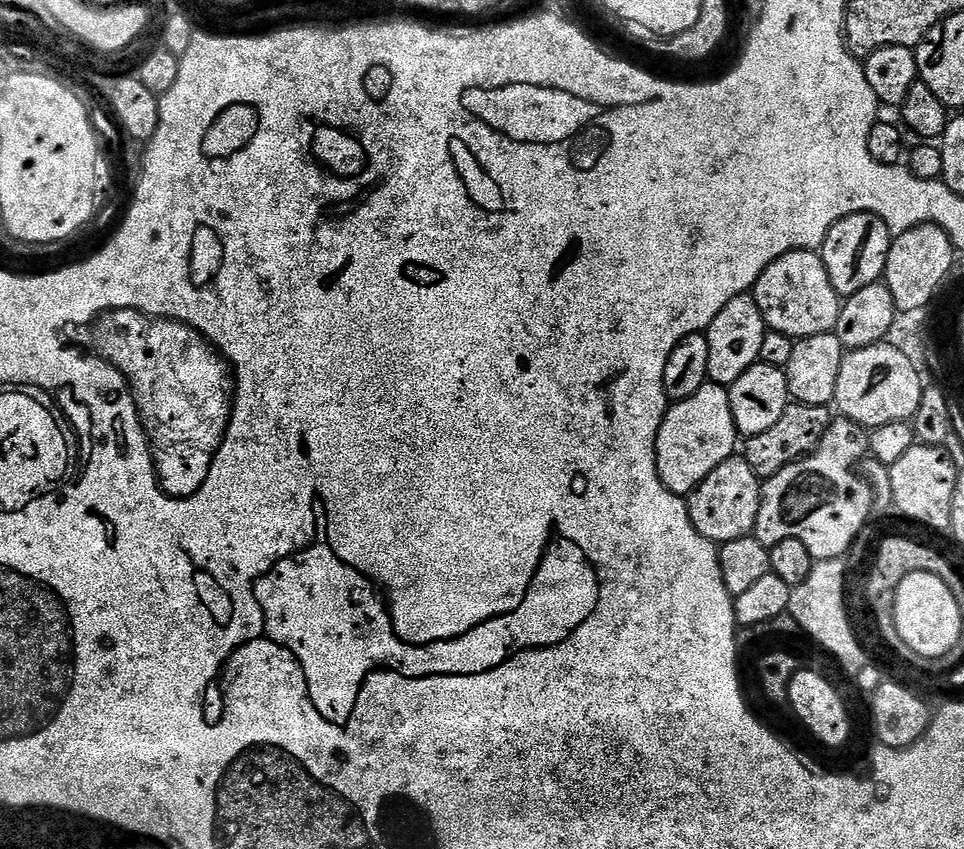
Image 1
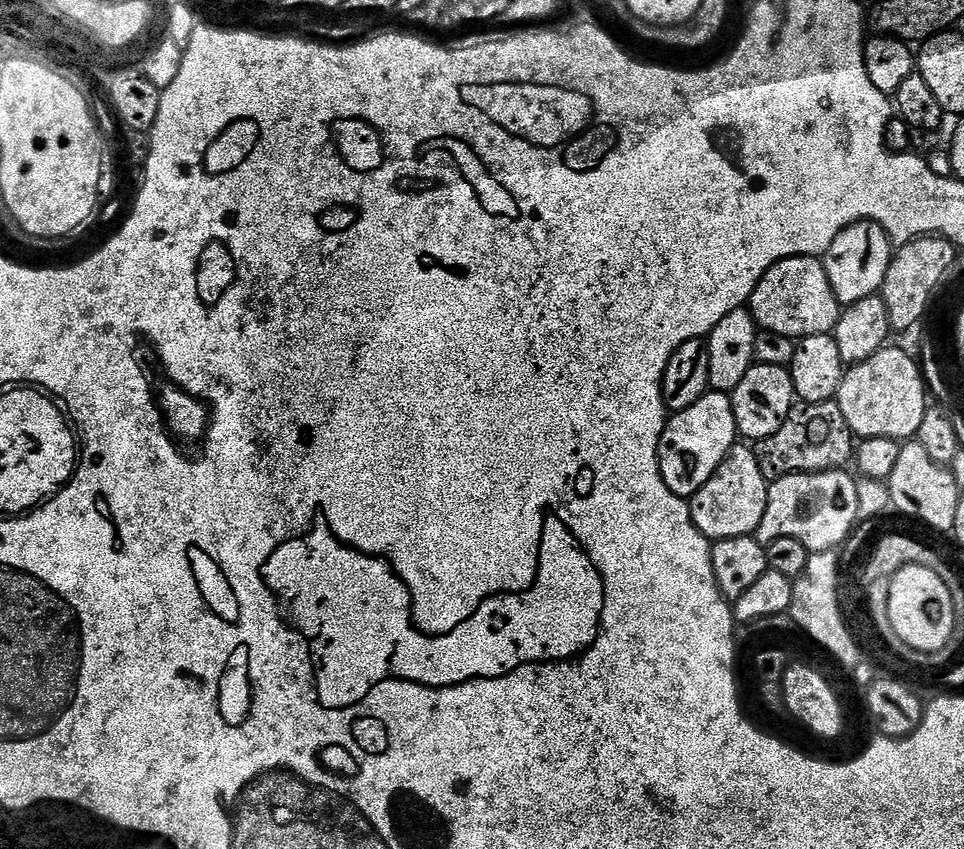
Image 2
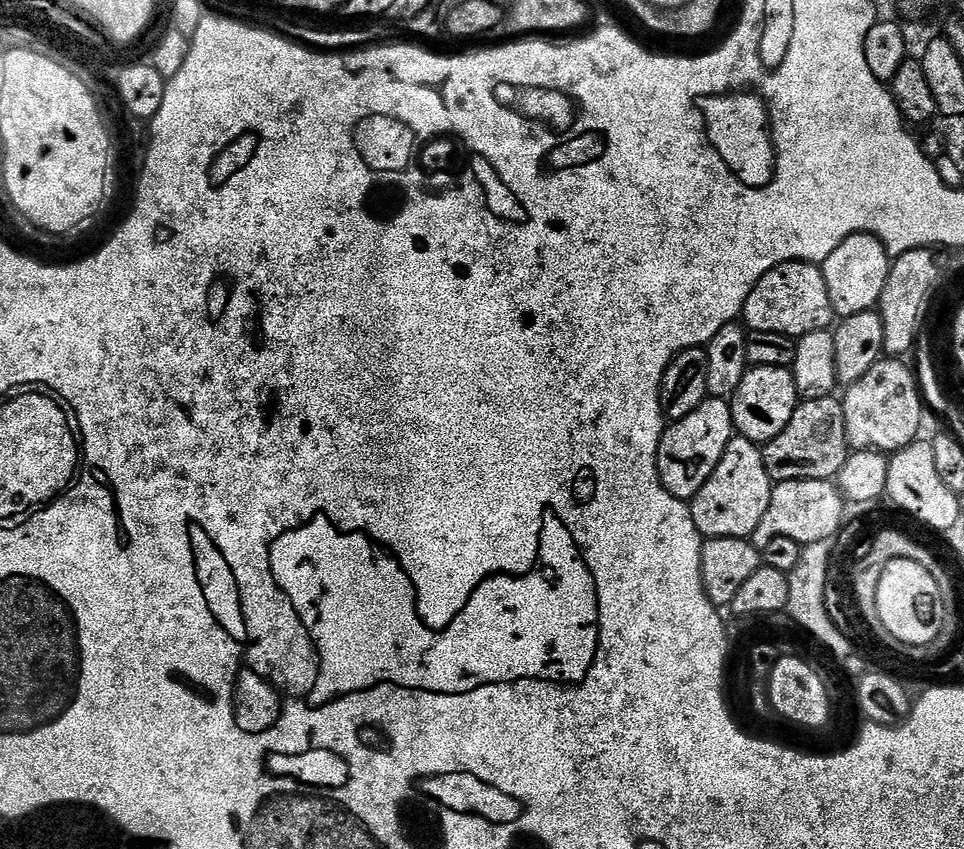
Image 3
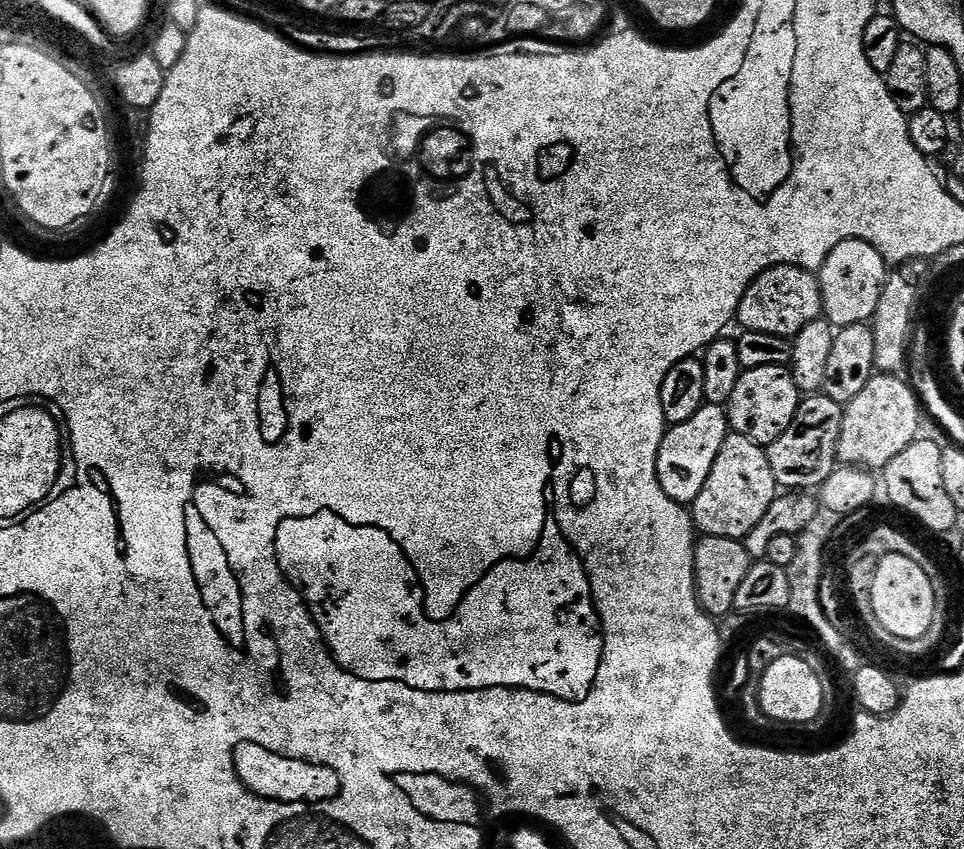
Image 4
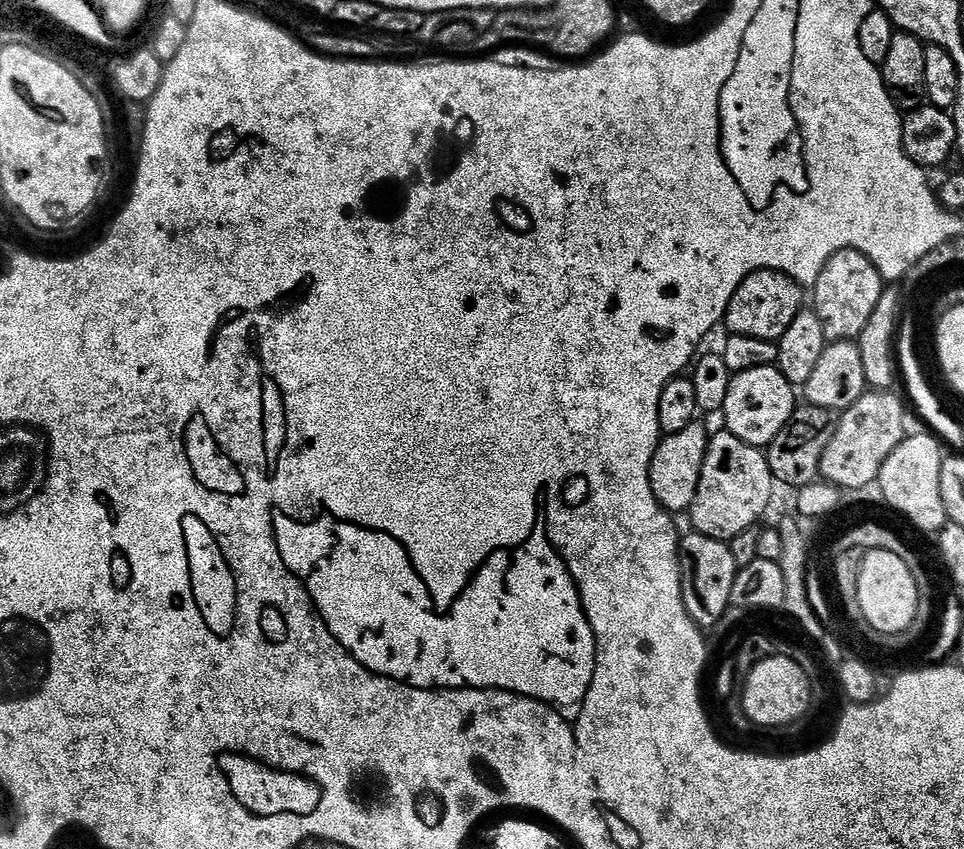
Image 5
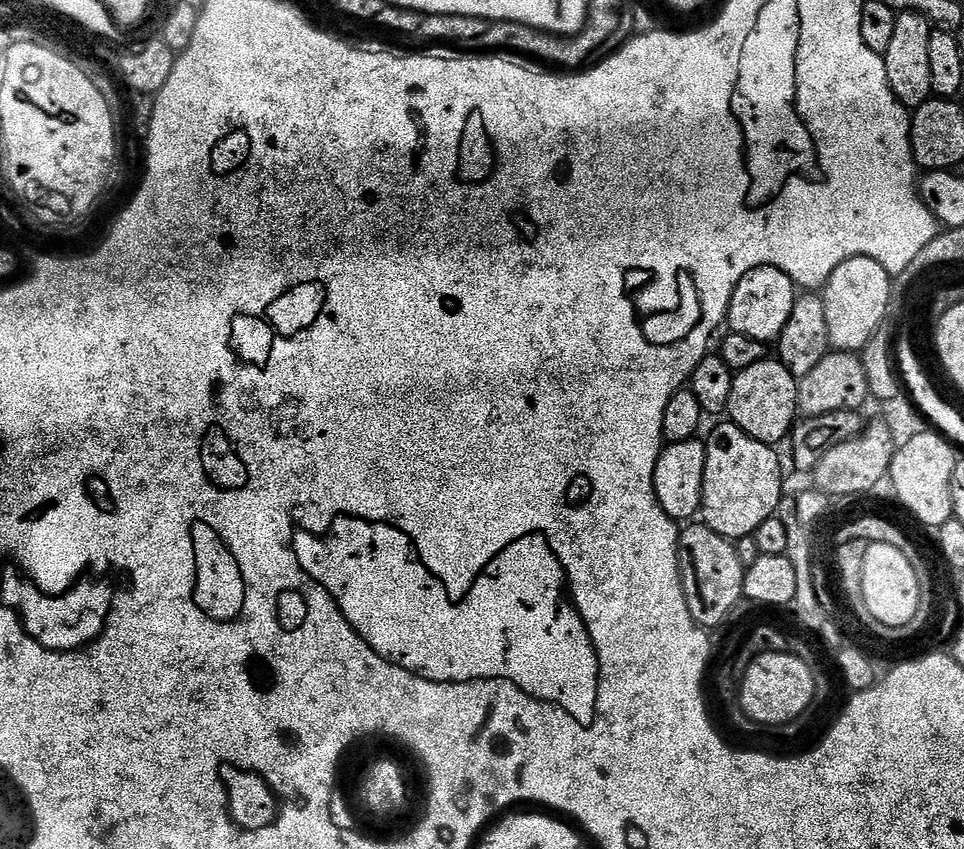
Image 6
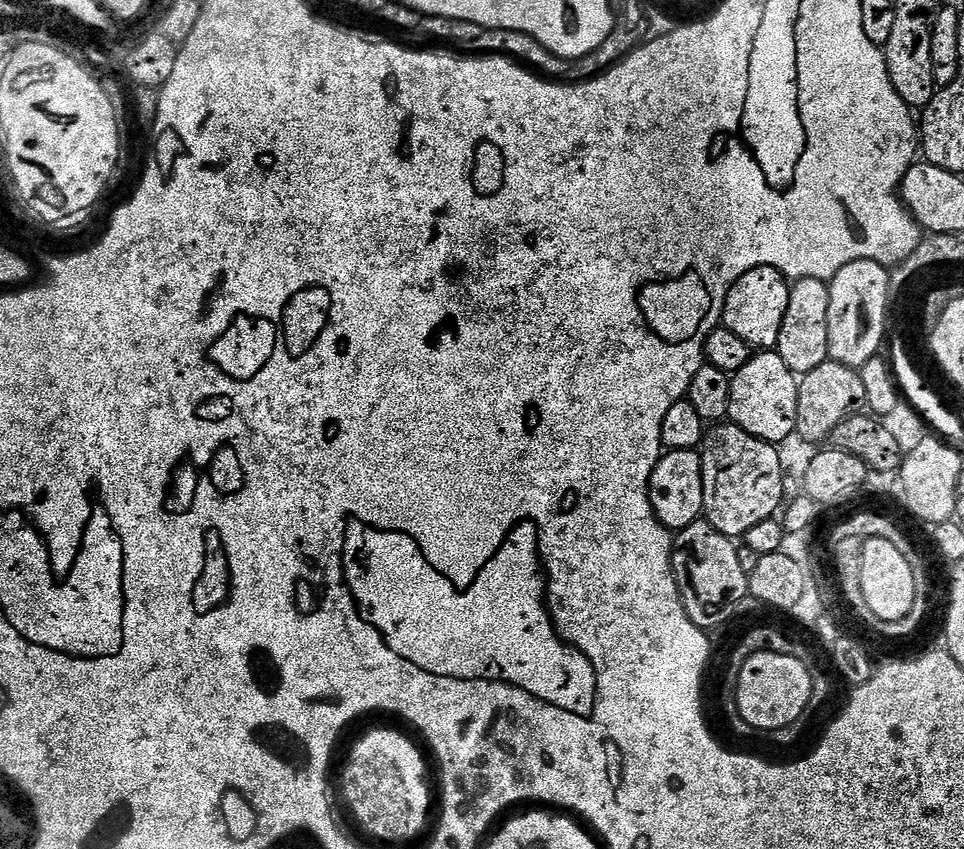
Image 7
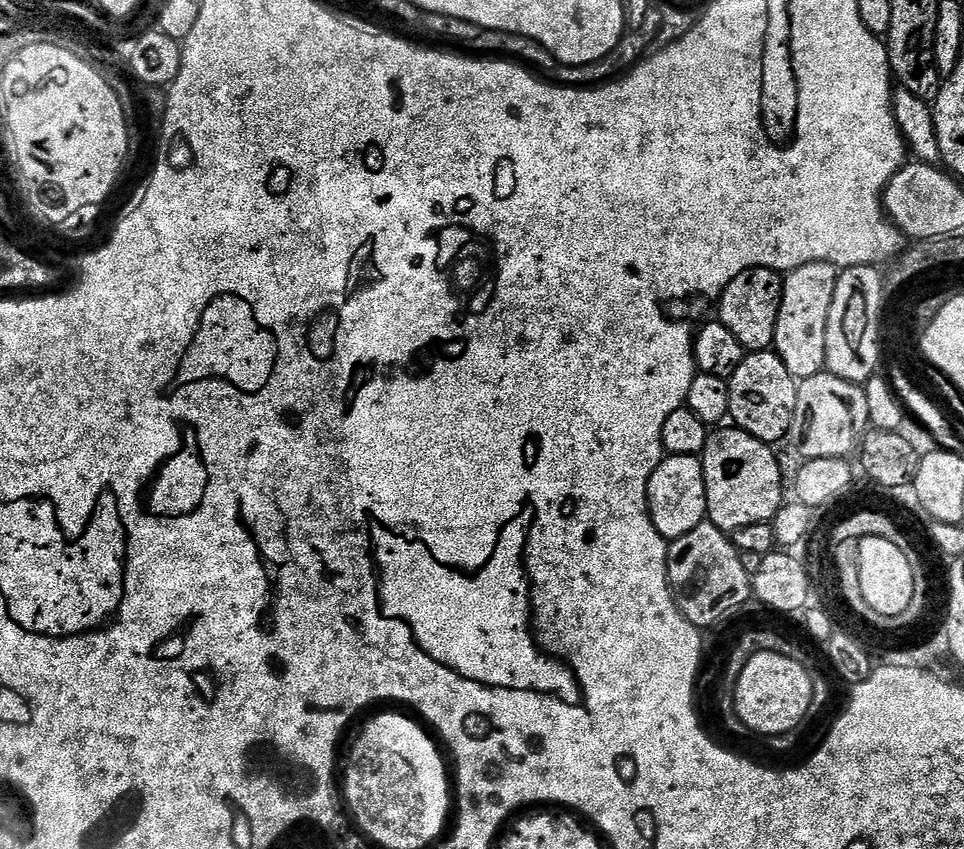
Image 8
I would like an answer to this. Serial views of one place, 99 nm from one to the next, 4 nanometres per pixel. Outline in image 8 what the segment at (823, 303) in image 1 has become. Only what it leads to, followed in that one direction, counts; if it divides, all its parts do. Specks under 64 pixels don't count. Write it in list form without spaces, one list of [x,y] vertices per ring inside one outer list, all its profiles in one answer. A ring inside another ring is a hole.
[[[751,268],[738,274],[738,278],[731,280],[726,286],[726,290],[720,295],[718,301],[719,323],[724,324],[726,330],[730,330],[730,334],[734,334],[734,338],[738,338],[738,342],[742,342],[742,346],[748,352],[769,351],[774,345],[774,326],[778,326],[778,310],[782,302],[783,289],[784,276],[772,268]]]

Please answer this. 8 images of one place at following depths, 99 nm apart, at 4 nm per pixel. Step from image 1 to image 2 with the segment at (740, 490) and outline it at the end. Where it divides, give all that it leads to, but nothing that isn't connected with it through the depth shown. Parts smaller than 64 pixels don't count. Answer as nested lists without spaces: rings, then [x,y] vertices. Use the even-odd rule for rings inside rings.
[[[744,442],[733,444],[718,470],[690,497],[694,526],[709,542],[753,535],[762,522],[762,514],[766,514],[769,483],[762,474],[762,466],[758,466],[755,451]]]

